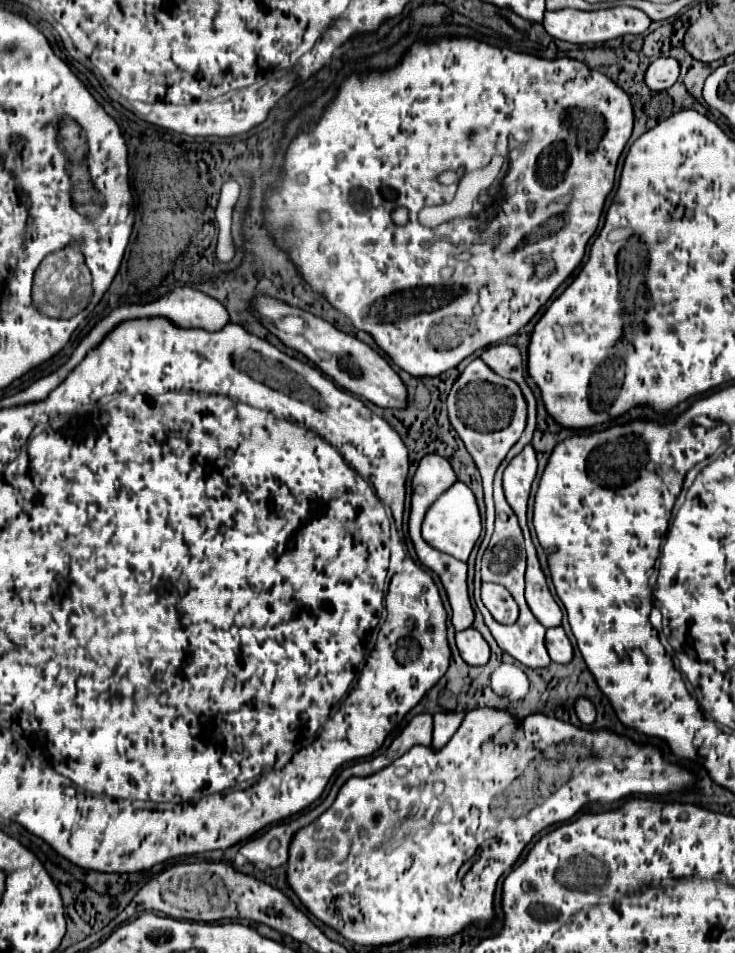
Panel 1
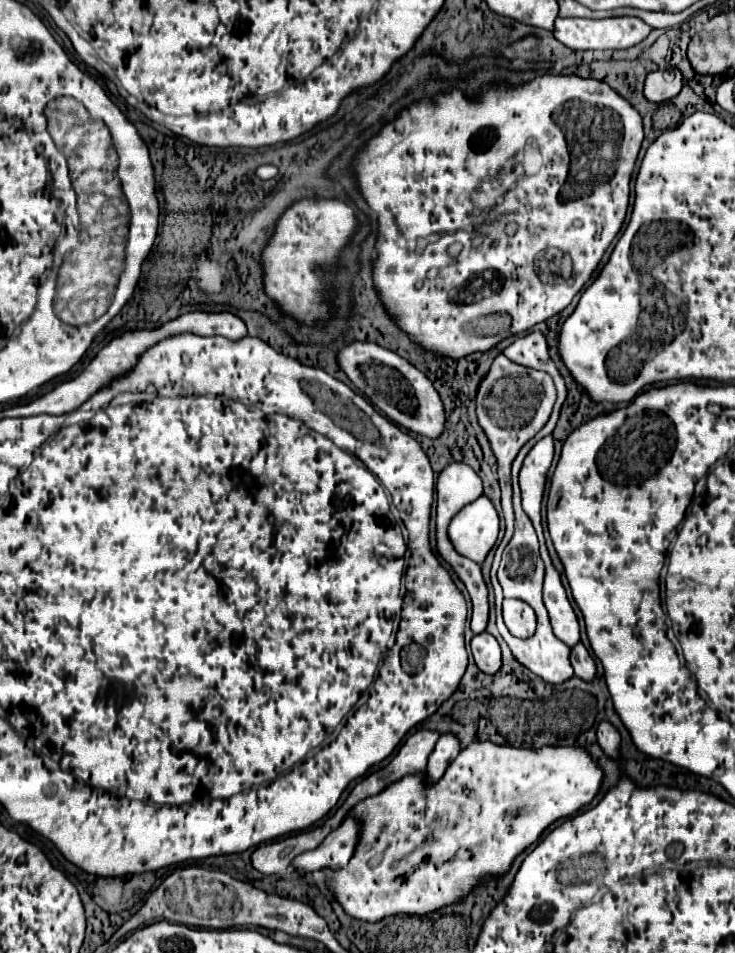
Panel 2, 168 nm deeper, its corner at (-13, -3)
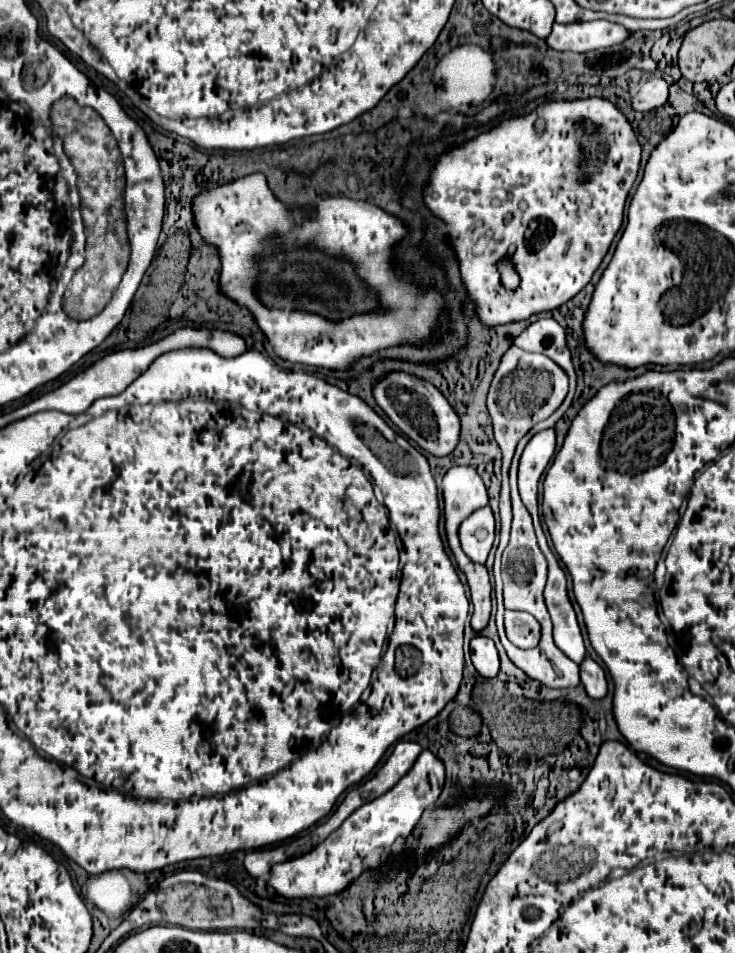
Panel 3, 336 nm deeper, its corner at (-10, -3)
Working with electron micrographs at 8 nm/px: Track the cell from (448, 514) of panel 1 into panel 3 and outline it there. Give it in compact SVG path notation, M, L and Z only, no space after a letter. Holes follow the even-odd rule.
M490 506L472 512L460 526L460 542L466 556L478 564L484 564L494 544L494 516Z

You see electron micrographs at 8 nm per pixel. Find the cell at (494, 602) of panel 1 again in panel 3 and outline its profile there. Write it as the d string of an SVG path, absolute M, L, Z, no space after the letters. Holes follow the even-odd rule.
M506 610L504 624L506 624L506 636L514 646L518 646L522 650L538 646L538 642L540 642L540 624L532 614Z

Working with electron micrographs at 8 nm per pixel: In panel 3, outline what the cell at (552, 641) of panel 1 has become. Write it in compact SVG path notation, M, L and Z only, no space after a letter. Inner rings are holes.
M586 658L580 666L580 678L582 678L582 686L586 688L588 696L594 700L600 700L606 696L608 692L608 682L606 682L606 674L604 670L592 660Z

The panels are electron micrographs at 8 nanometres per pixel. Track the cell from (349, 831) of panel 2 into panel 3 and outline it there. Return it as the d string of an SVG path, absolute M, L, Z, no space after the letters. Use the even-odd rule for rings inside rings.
M422 750L410 772L402 776L398 784L390 788L390 792L378 796L378 800L372 800L370 804L366 804L366 808L358 808L358 812L354 812L354 816L350 816L350 820L346 820L346 824L342 824L338 832L332 832L308 854L274 864L266 888L286 900L340 894L362 874L364 858L370 852L388 850L398 838L408 838L414 832L422 812L436 804L442 788L444 764L432 752Z

